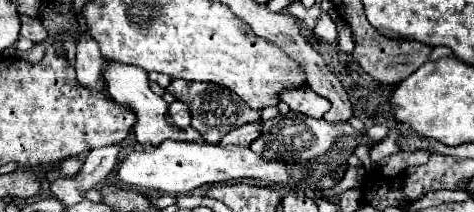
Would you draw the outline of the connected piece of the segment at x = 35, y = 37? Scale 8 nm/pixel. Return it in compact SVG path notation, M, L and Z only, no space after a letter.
M21 16L21 32L19 34L33 42L41 42L47 38L47 32L43 30L43 26L39 26L39 20L29 18L29 16Z

